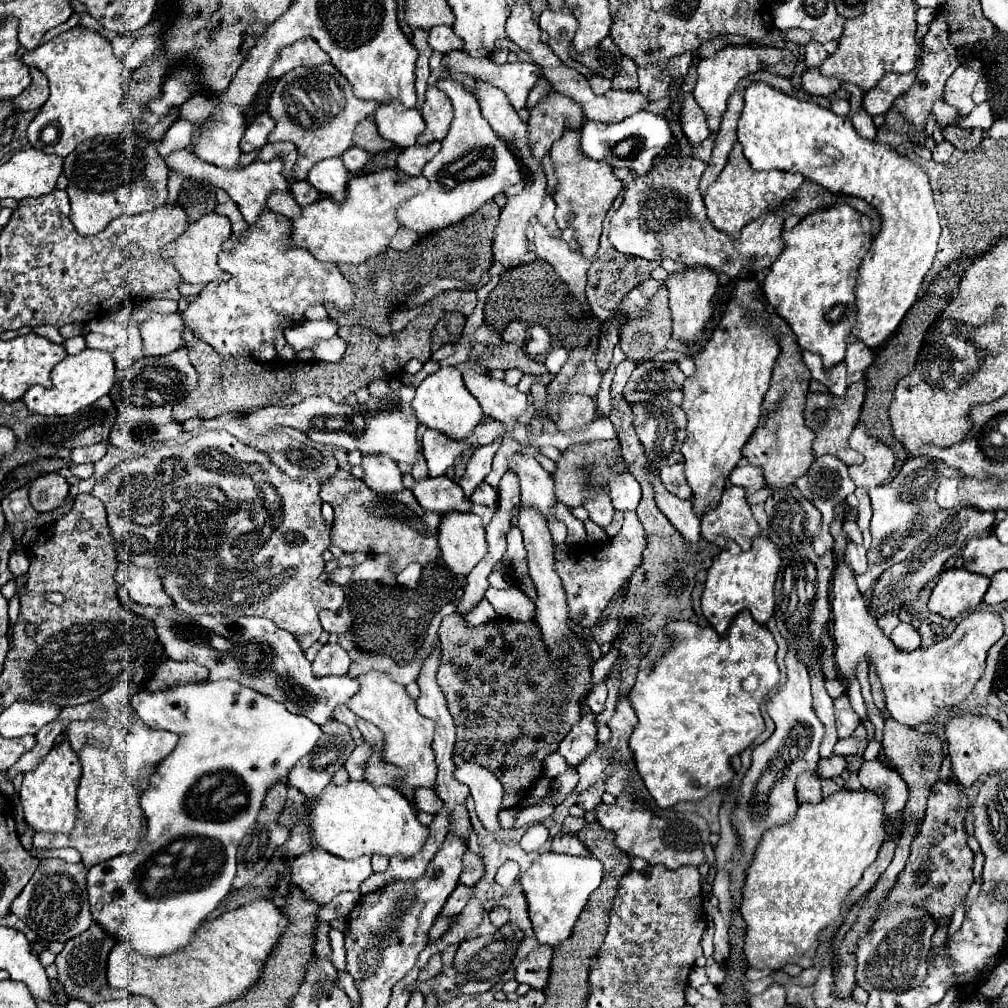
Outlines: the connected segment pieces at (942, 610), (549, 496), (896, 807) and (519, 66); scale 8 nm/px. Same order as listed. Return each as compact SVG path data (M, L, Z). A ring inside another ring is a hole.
M951 568L941 572L937 586L929 598L929 610L943 618L975 610L989 588L989 578L967 572L965 568Z
M515 454L509 460L509 470L521 478L521 506L539 510L543 518L551 522L555 518L551 508L557 504L551 474L545 472L541 464L529 454Z
M881 760L863 762L859 768L859 780L863 788L879 792L885 798L885 816L895 818L907 804L907 784L897 770L885 766Z
M453 50L453 52L445 54L445 60L447 60L449 70L463 72L467 76L473 76L475 80L483 80L483 82L489 82L491 86L501 88L517 110L525 108L527 96L539 76L539 66L533 62L529 62L529 64L507 62L503 66L497 66L489 58L471 60L471 56L467 56L461 50Z

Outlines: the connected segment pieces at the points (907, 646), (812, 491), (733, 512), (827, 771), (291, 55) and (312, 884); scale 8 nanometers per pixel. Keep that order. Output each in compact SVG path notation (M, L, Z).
M899 624L893 634L891 634L891 640L897 648L903 648L903 650L915 650L921 646L921 636L919 636L919 630L911 624Z
M821 456L821 458L817 458L817 460L813 462L813 466L809 468L809 472L797 480L795 486L797 486L797 488L801 490L801 494L803 494L807 500L811 500L811 502L817 506L817 510L823 514L823 526L821 526L821 530L819 530L819 536L815 536L815 540L813 540L813 548L815 548L815 552L821 556L821 554L825 554L827 550L833 550L833 538L829 536L829 524L831 524L831 520L837 516L837 514L835 514L835 508L841 506L843 500L847 498L847 494L851 494L851 492L855 490L855 484L853 484L853 480L851 480L849 474L847 474L847 464L843 464L837 456Z
M725 486L721 502L701 516L701 536L719 548L725 548L727 540L739 542L743 550L749 548L751 540L759 536L759 526L745 502L743 488Z
M829 756L829 758L821 758L819 760L819 776L821 778L835 778L841 776L841 772L845 770L845 758L843 756Z
M301 38L279 52L275 64L269 68L269 78L279 78L297 66L315 66L325 62L329 62L329 54L323 52L313 38Z
M313 848L311 852L297 856L291 862L291 880L295 886L303 888L303 892L307 892L307 896L311 896L311 900L319 902L319 904L327 904L333 900L333 896L337 896L339 892L345 890L359 890L361 882L371 874L371 858L369 856L361 856L357 860L341 860L339 856L333 856L329 852L325 852L323 848Z

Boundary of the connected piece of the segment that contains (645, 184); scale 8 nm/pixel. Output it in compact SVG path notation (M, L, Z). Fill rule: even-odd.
M667 148L653 162L653 166L649 168L649 172L645 176L637 176L627 186L625 196L623 196L623 204L611 218L611 226L609 226L611 244L621 254L639 256L639 258L647 258L647 260L659 260L659 262L665 258L671 258L681 266L705 266L711 270L725 272L729 278L745 278L749 274L761 276L773 264L773 260L779 256L779 252L783 250L783 240L781 240L783 216L779 214L781 210L769 210L761 218L753 220L751 224L747 224L747 228L741 230L741 236L737 236L737 238L713 228L713 224L705 218L703 196L697 190L697 184L699 184L705 168L707 168L707 164L703 160L683 156L681 152L679 152L679 158L675 158L669 154L669 148Z

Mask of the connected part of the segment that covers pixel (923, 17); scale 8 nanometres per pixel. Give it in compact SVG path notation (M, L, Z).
M919 8L917 10L917 40L919 36L923 36L929 28L929 22L935 18L935 10L931 8Z

